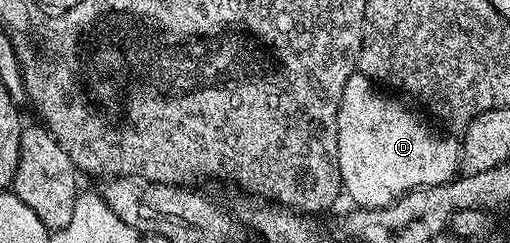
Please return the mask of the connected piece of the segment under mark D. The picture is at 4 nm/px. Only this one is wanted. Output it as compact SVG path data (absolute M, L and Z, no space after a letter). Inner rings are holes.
M351 75L347 78L347 86L343 86L343 98L337 111L337 168L341 172L341 187L344 195L349 195L359 208L382 208L412 188L448 184L458 175L461 163L461 150L456 139L448 140L433 132L434 125L428 119L420 120L403 101L392 100L380 91L384 92L368 76Z

